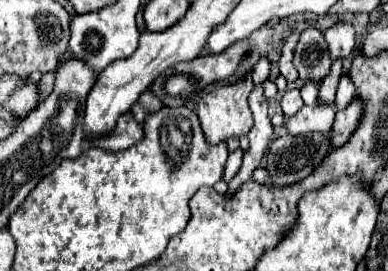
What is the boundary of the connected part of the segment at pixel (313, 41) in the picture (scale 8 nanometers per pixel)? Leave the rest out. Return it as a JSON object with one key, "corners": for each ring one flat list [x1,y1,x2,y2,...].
{"corners":[[307,30,299,36,293,64,301,80,323,80,329,74,331,58,327,42,319,30]]}

